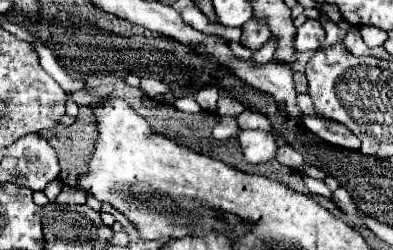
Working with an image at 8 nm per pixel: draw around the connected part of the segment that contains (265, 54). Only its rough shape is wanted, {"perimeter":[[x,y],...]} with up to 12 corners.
{"perimeter":[[268,41],[252,55],[252,63],[270,63],[276,45]]}

